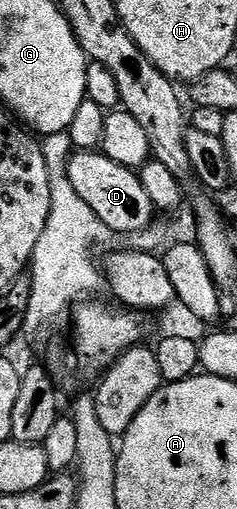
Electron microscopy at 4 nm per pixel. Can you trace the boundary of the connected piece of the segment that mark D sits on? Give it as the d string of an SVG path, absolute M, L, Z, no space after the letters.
M73 151L68 158L68 177L70 178L70 186L74 186L78 198L82 198L82 202L86 202L86 206L90 206L90 210L94 210L94 214L102 221L109 233L132 232L131 234L139 234L141 230L153 223L154 209L150 197L146 194L146 189L142 186L139 175L133 169L114 162L104 155L103 151Z

